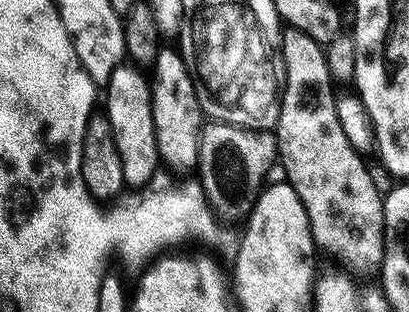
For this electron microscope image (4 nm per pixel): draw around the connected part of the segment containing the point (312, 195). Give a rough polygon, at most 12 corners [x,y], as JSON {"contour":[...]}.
{"contour":[[282,32],[285,181],[319,251],[379,269],[384,195],[340,128],[326,51]]}

